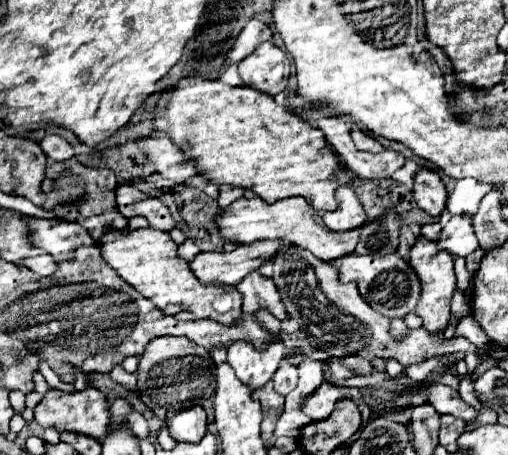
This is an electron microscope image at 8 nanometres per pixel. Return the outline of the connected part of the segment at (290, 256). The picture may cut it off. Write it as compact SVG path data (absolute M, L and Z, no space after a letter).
M282 245L272 257L272 263L274 263L272 281L282 297L288 317L292 317L298 323L298 329L308 337L308 343L312 347L328 353L330 357L344 355L362 355L364 359L394 357L402 365L412 365L440 355L478 351L474 344L463 337L446 339L444 331L430 333L424 331L422 327L412 329L406 337L402 337L402 341L392 339L392 335L388 333L390 319L380 317L380 313L366 305L354 281L342 283L334 261L322 261L298 245Z

